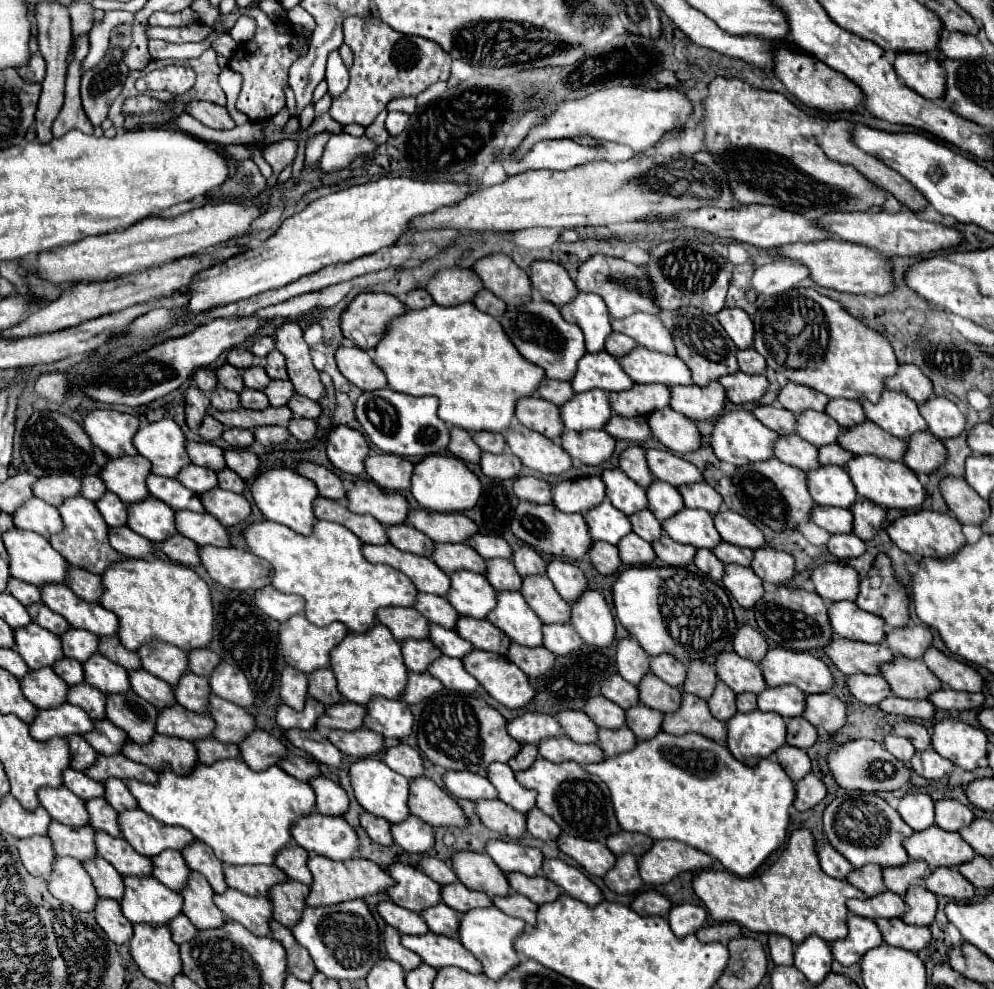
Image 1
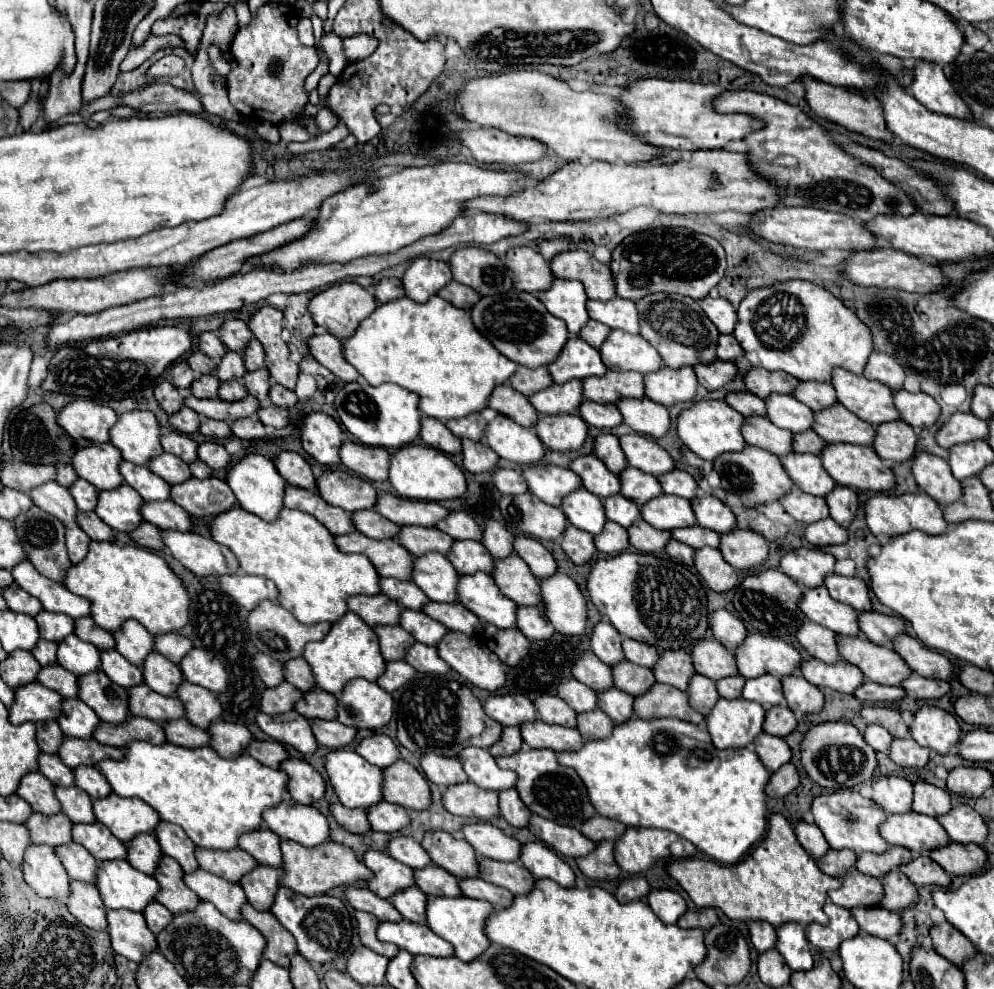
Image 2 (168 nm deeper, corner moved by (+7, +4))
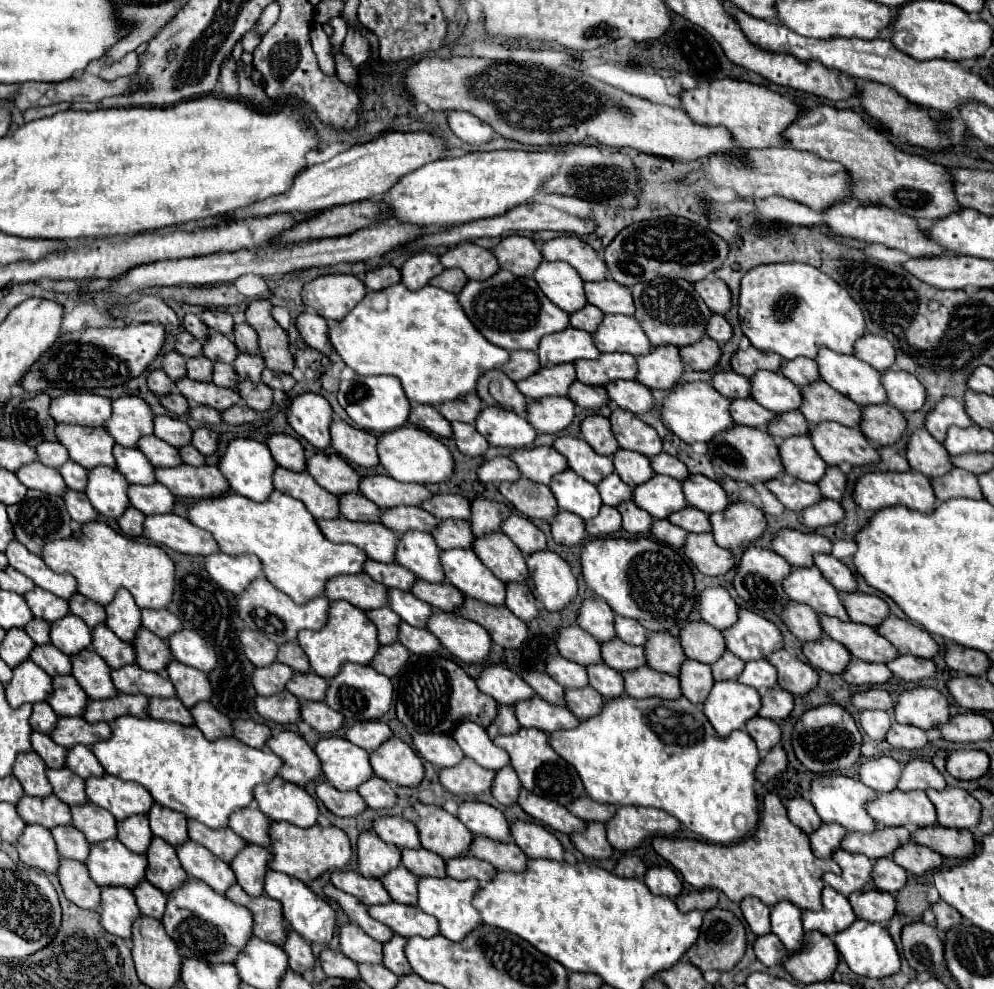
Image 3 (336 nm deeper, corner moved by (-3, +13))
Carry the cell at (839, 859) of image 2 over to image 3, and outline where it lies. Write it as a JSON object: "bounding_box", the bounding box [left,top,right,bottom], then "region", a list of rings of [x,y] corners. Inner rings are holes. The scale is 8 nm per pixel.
{"bounding_box":[809,824,845,858],"region":[[[821,824],[817,830],[809,834],[811,850],[817,858],[829,858],[835,848],[839,848],[841,836],[845,836],[845,828],[839,824]]]}

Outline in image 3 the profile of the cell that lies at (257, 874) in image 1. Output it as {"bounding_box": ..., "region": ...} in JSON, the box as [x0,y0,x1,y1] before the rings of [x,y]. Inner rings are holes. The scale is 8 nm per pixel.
{"bounding_box":[187,820,247,862],"region":[[[187,820],[189,838],[209,848],[217,858],[229,862],[247,844],[231,828],[207,828],[197,820]]]}

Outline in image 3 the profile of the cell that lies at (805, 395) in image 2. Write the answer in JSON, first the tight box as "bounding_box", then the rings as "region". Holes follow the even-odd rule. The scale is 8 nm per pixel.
{"bounding_box":[779,358,817,386],"region":[[[793,358],[793,360],[783,360],[779,372],[789,378],[795,386],[805,386],[811,382],[817,382],[817,366],[813,364],[811,358]]]}

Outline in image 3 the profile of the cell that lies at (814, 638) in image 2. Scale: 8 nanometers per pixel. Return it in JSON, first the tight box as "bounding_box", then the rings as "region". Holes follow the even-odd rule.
{"bounding_box":[781,602,823,642],"region":[[[787,602],[781,610],[781,620],[801,642],[809,642],[823,636],[817,624],[817,614],[807,604]]]}

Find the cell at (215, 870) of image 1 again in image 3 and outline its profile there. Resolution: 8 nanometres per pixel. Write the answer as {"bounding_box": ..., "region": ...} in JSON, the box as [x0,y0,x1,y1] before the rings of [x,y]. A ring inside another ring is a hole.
{"bounding_box":[147,802,187,846],"region":[[[155,802],[147,812],[147,818],[153,836],[159,836],[173,846],[183,844],[187,840],[187,818],[181,812],[173,812]]]}

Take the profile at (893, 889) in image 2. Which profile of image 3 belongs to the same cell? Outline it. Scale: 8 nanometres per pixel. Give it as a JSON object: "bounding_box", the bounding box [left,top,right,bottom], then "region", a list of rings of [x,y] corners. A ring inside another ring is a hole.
{"bounding_box":[871,858,907,894],"region":[[[881,858],[873,862],[871,878],[879,890],[895,894],[905,886],[907,872],[901,866],[897,866],[891,858]]]}

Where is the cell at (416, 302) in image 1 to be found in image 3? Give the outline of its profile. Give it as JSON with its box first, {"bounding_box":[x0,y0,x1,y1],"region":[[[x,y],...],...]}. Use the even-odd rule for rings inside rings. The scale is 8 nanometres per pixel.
{"bounding_box":[365,264,401,290],"region":[[[383,264],[383,266],[377,266],[373,270],[369,270],[365,274],[365,286],[367,290],[381,290],[381,288],[387,288],[387,286],[393,286],[401,280],[401,274],[397,268],[389,266],[389,264]]]}

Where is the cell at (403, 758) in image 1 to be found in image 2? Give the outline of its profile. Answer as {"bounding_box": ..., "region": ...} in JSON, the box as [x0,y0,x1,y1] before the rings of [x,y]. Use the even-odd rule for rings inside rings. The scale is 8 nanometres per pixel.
{"bounding_box":[357,733,401,769],"region":[[[377,733],[377,735],[371,735],[371,737],[365,737],[359,747],[357,747],[357,753],[361,757],[365,757],[369,763],[385,769],[389,765],[393,765],[395,761],[399,761],[401,753],[397,749],[397,745],[393,743],[393,739],[389,739],[387,735],[383,733]]]}

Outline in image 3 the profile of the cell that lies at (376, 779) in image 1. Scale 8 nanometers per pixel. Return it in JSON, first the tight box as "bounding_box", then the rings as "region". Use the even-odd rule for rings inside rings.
{"bounding_box":[313,738,373,790],"region":[[[321,738],[313,752],[321,762],[325,780],[337,790],[355,790],[357,784],[363,784],[369,776],[373,776],[373,770],[369,768],[369,754],[355,744],[349,744],[345,738]]]}

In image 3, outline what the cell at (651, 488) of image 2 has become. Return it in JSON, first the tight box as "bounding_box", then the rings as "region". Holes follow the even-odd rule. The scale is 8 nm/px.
{"bounding_box":[613,448,653,486],"region":[[[619,448],[613,454],[613,466],[615,472],[621,476],[621,480],[629,486],[637,486],[653,476],[653,470],[649,468],[649,460],[643,454],[637,454],[633,450]]]}

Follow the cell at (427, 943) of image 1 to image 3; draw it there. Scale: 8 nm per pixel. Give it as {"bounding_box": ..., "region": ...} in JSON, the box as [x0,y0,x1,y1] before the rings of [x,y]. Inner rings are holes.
{"bounding_box":[367,902,437,938],"region":[[[387,902],[367,908],[369,916],[389,926],[395,934],[409,938],[409,936],[435,936],[437,934],[437,920],[433,916],[421,912],[417,906],[407,906],[399,902]]]}

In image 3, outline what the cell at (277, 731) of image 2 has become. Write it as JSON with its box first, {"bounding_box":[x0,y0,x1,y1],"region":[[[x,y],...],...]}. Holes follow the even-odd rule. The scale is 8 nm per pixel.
{"bounding_box":[255,692,299,724],"region":[[[277,692],[275,696],[257,696],[255,710],[261,718],[273,720],[277,724],[297,722],[299,716],[299,700],[291,692]]]}

